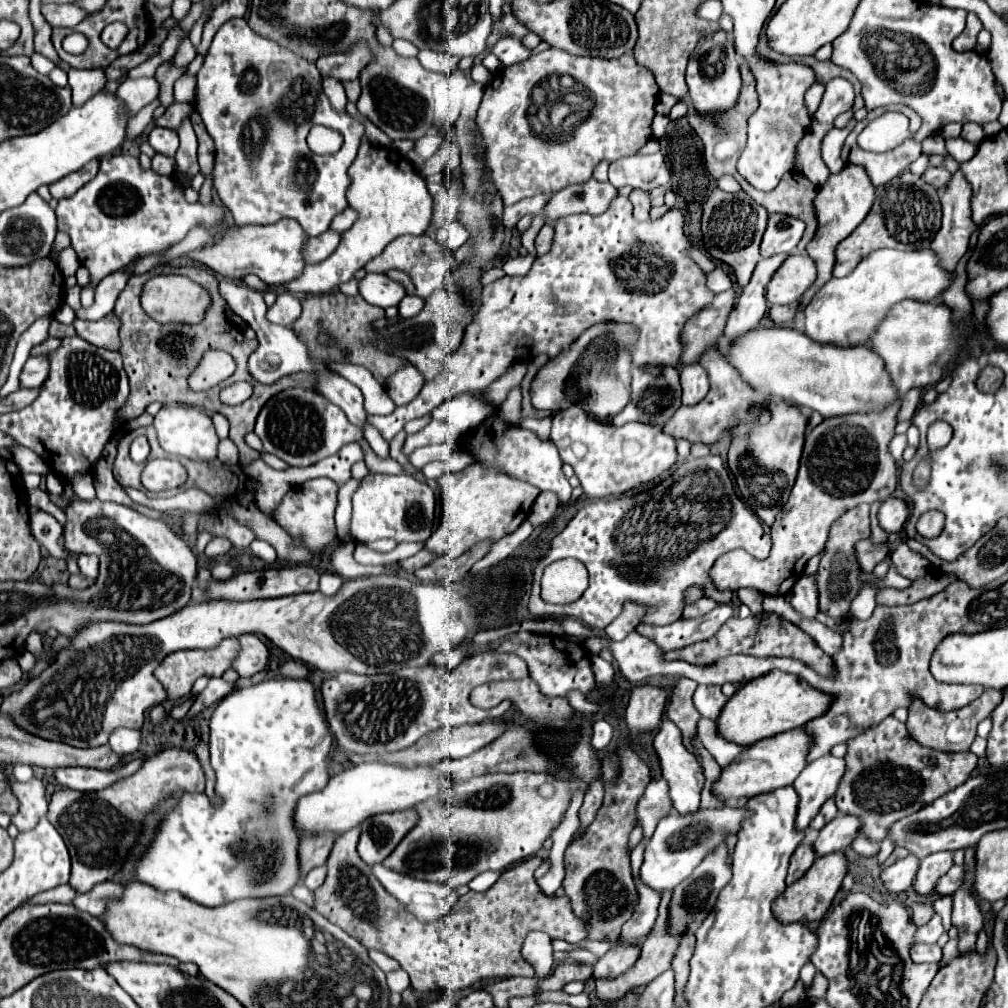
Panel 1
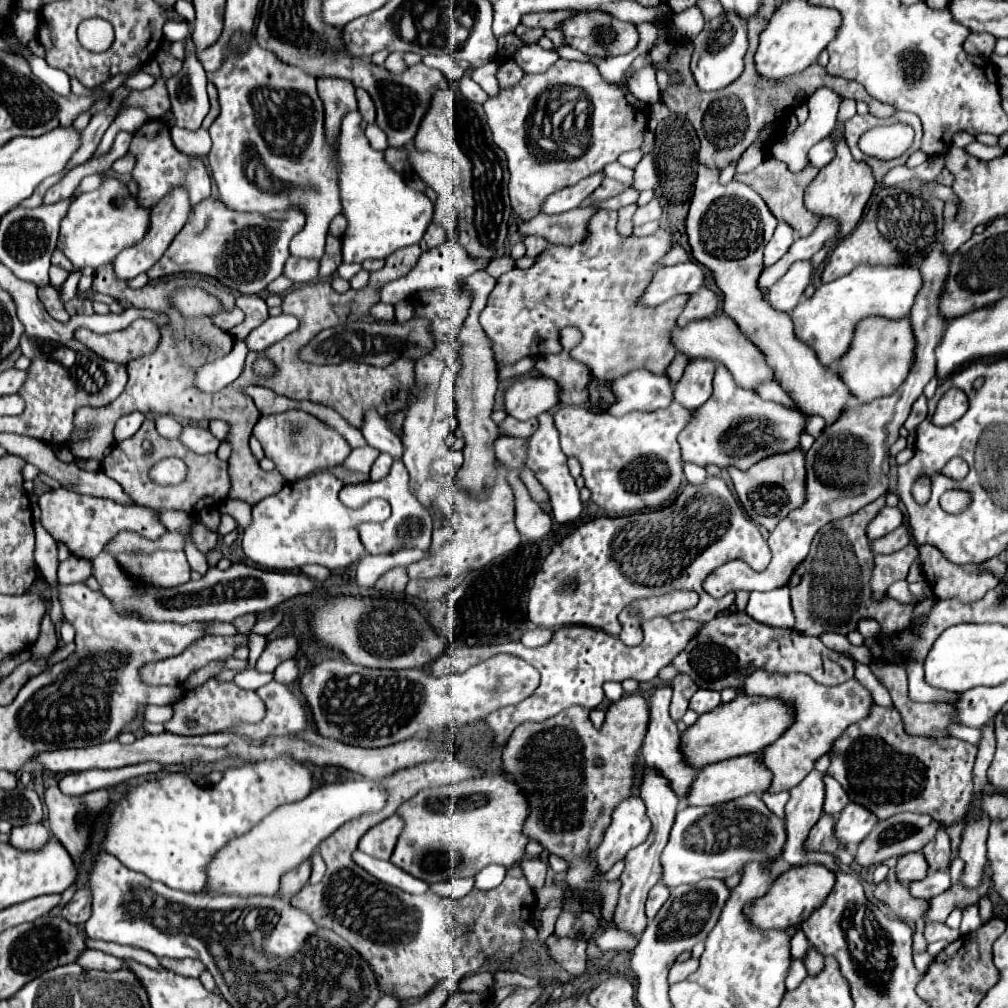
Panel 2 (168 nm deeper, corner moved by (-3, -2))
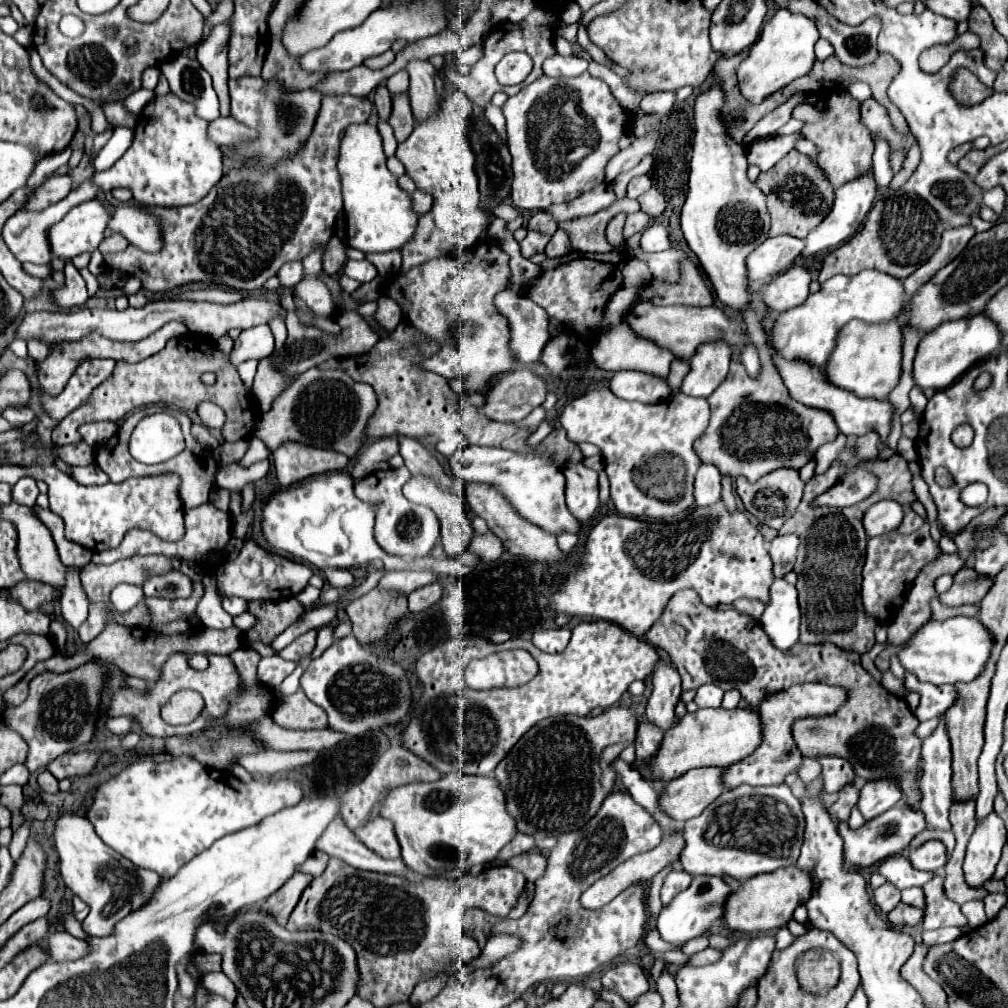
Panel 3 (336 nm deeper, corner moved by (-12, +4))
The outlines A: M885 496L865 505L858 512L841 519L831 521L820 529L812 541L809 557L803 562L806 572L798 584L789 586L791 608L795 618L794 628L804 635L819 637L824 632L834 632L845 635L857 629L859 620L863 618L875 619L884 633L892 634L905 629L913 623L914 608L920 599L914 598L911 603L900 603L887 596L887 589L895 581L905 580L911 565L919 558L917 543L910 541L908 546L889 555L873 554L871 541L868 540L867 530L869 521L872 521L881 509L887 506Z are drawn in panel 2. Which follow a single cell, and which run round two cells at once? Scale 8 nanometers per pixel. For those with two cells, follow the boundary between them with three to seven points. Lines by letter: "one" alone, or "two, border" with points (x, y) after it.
A: two, border (874, 555), (872, 557), (872, 574), (868, 587), (875, 599), (881, 599), (886, 596)

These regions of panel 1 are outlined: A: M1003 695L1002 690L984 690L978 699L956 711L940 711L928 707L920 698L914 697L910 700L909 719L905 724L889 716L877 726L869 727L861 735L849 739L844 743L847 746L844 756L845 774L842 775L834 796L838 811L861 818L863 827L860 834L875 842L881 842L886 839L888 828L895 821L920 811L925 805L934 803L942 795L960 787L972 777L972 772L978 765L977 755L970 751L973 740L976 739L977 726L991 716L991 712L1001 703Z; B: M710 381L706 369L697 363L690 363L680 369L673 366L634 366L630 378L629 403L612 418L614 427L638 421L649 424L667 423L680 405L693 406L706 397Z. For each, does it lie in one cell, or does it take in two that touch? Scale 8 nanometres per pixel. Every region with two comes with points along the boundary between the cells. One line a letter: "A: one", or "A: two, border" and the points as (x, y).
A: two, border (904, 724), (908, 734), (922, 746), (946, 752), (956, 750), (969, 751)
B: two, border (679, 369), (681, 387), (682, 404)

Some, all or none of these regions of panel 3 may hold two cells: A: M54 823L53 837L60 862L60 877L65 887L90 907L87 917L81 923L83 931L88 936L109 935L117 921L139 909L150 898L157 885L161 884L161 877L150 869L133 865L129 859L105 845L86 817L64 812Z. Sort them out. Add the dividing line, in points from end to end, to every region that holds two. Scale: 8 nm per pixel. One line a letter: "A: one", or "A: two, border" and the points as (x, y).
A: one

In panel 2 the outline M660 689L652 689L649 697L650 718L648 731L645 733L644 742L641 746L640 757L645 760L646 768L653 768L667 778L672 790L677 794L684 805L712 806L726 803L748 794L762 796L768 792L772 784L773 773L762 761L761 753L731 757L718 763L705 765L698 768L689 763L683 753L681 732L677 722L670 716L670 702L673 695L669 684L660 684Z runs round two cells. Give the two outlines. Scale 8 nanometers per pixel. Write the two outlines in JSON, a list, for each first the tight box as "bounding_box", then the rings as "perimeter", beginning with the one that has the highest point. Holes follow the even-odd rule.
[{"bounding_box":[640,684,700,804],"perimeter":[[[660,684],[660,689],[652,689],[649,697],[650,718],[648,722],[648,731],[645,733],[644,742],[641,746],[640,757],[645,760],[646,768],[653,768],[667,778],[672,790],[677,794],[684,804],[685,796],[689,794],[689,788],[694,778],[700,773],[698,768],[689,763],[688,758],[683,753],[681,732],[678,729],[677,722],[674,722],[670,716],[670,702],[673,695],[669,684]]]},{"bounding_box":[684,753,773,806],"perimeter":[[[761,753],[731,757],[701,768],[689,788],[689,794],[685,796],[684,805],[712,806],[745,797],[748,794],[762,796],[762,793],[768,792],[772,780],[773,773],[762,761]]]}]

